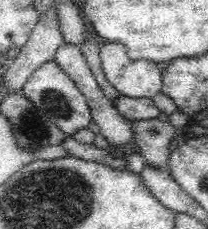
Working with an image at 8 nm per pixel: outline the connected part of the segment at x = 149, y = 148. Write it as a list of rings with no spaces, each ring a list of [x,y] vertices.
[[[156,118],[134,121],[133,130],[137,137],[134,137],[135,145],[139,154],[150,167],[161,168],[162,171],[170,173],[169,159],[171,146],[169,143],[177,134],[174,128],[168,123],[161,123]]]

